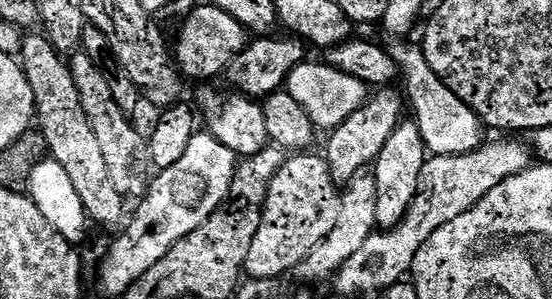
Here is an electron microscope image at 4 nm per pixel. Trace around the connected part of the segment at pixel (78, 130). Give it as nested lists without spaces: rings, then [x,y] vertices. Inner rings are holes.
[[[32,32],[30,35],[32,37],[27,37],[23,41],[23,57],[21,56],[21,64],[23,67],[23,73],[29,79],[29,87],[33,87],[33,95],[35,96],[35,116],[37,118],[37,129],[38,132],[43,133],[45,135],[45,143],[47,144],[47,151],[50,157],[50,160],[56,161],[57,163],[61,163],[61,167],[65,167],[65,172],[69,175],[69,180],[72,181],[73,187],[77,191],[77,195],[81,199],[81,207],[85,207],[85,211],[87,212],[88,218],[92,222],[95,221],[99,225],[104,225],[105,228],[111,229],[116,225],[116,227],[122,226],[125,221],[125,213],[123,217],[123,205],[125,205],[125,198],[117,191],[117,186],[113,183],[113,178],[109,176],[109,171],[107,170],[105,164],[105,158],[103,153],[101,152],[101,146],[99,146],[99,142],[96,136],[93,135],[93,127],[89,127],[89,119],[85,115],[85,107],[81,107],[81,95],[77,95],[77,86],[73,83],[73,75],[71,74],[71,66],[65,60],[64,54],[59,53],[54,47],[53,43],[46,37],[42,32],[35,33]]]

